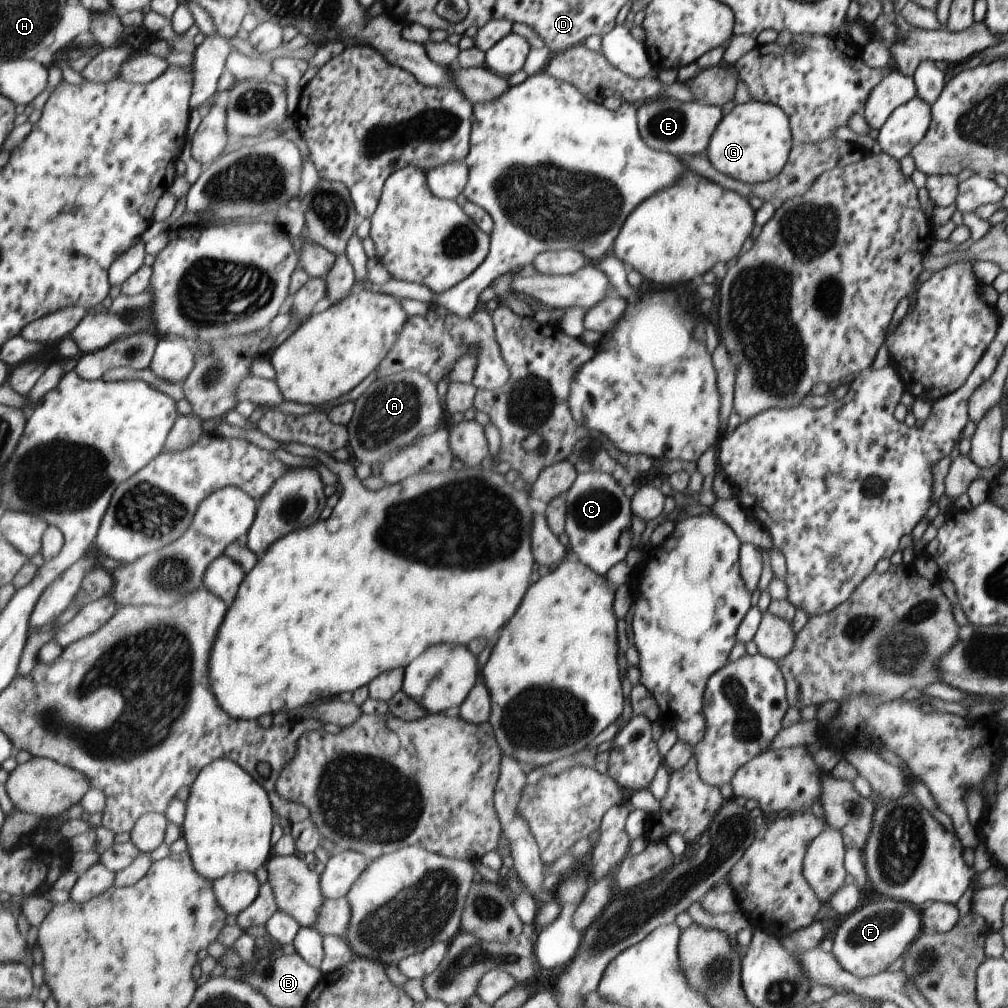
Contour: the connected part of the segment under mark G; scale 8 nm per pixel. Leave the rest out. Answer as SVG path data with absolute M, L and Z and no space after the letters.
M750 100L735 105L728 114L721 117L706 146L706 159L716 171L742 184L765 183L774 179L782 171L788 160L789 146L791 146L791 136L789 136L789 124L785 113L777 105Z

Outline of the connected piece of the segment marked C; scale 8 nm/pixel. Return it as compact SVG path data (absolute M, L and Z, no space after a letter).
M589 472L576 473L573 484L564 492L566 517L564 532L567 535L567 549L575 560L593 569L599 576L603 576L613 564L621 562L631 548L631 510L629 500L621 485L609 473Z

